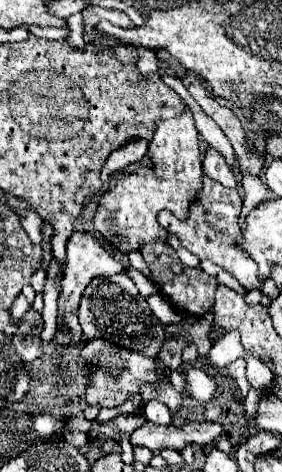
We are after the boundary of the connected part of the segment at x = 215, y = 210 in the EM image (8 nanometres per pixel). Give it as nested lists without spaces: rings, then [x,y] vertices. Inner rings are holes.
[[[204,177],[204,187],[200,191],[200,199],[190,207],[188,219],[180,221],[170,211],[160,211],[158,223],[170,235],[176,235],[180,239],[180,243],[190,253],[198,255],[200,259],[210,259],[212,263],[224,267],[246,289],[260,289],[262,283],[256,279],[256,263],[246,259],[246,255],[240,255],[240,251],[236,251],[236,243],[232,243],[232,239],[236,239],[236,235],[240,235],[238,217],[240,217],[240,195],[238,195],[238,191],[226,189],[218,181]]]

